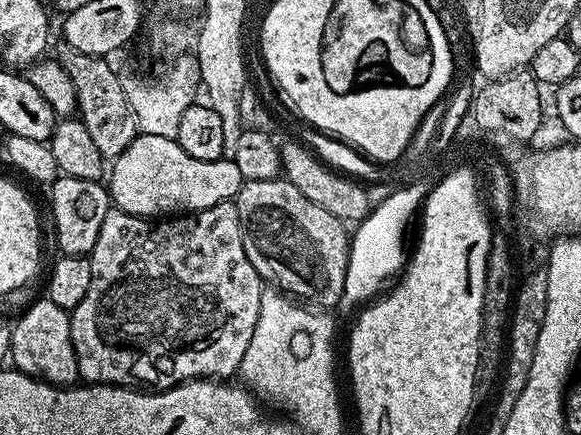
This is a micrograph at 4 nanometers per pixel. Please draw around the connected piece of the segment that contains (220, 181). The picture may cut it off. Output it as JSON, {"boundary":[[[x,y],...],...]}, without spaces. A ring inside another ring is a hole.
{"boundary":[[[142,133],[136,134],[129,149],[113,160],[109,179],[110,175],[110,202],[118,210],[140,215],[142,219],[174,217],[234,200],[244,180],[234,160],[201,161],[197,157],[189,157],[176,138]]]}

